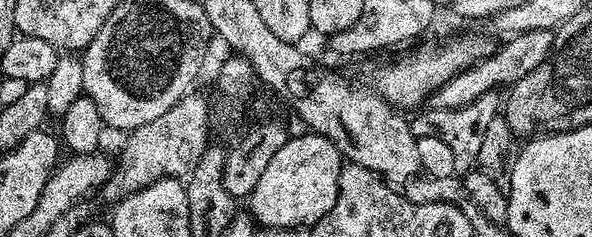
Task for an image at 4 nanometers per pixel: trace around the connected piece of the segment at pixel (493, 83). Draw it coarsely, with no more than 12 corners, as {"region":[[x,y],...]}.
{"region":[[553,30],[511,34],[456,73],[429,106],[460,109],[513,87],[549,57]]}

